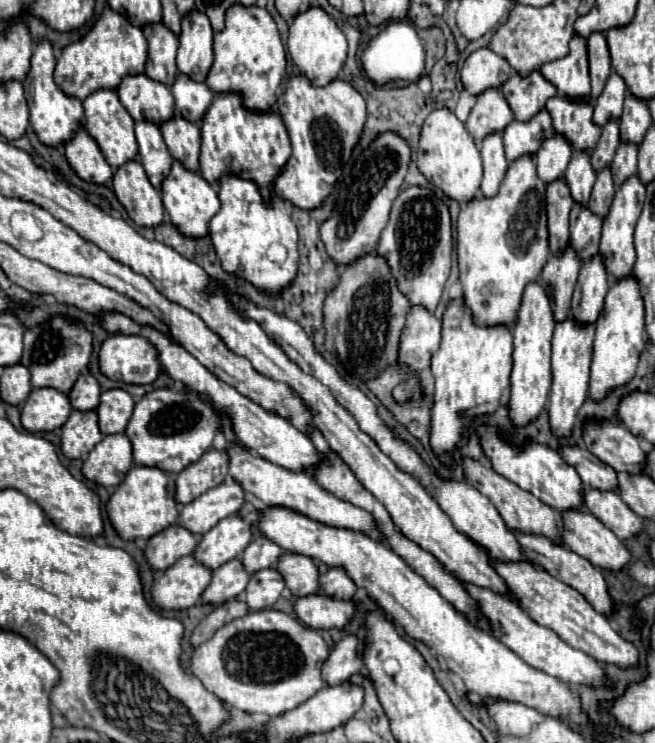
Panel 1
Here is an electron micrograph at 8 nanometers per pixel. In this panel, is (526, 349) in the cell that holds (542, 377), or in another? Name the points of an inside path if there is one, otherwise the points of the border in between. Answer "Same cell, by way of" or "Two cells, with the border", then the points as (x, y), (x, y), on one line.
Same cell, by way of (532, 363)

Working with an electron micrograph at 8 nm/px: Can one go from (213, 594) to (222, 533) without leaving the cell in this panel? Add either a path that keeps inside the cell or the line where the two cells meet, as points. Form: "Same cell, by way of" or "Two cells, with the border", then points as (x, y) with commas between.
Two cells, with the border (212, 571), (214, 571), (214, 569), (218, 569), (218, 567), (221, 567), (222, 565), (224, 565), (224, 563), (227, 563), (232, 559), (240, 557)

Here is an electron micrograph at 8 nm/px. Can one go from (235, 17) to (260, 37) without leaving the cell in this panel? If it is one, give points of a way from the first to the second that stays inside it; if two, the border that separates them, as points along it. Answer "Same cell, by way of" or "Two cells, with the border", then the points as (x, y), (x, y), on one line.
Same cell, by way of (250, 24)

